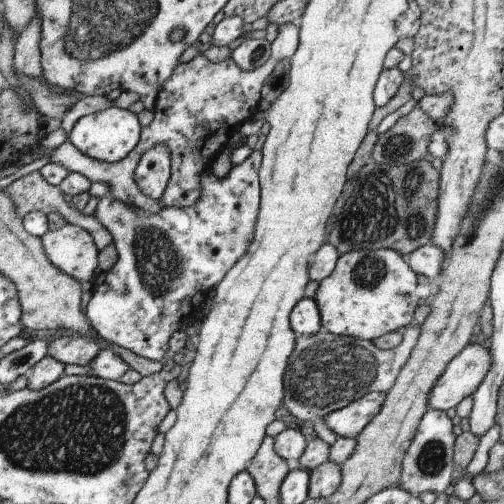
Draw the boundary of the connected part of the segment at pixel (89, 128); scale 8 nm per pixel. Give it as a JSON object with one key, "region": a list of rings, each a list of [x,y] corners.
{"region":[[[109,106],[109,108],[78,118],[67,136],[67,141],[80,153],[86,154],[92,159],[114,163],[133,150],[133,147],[139,142],[139,137],[140,127],[137,115],[132,113],[129,108]]]}

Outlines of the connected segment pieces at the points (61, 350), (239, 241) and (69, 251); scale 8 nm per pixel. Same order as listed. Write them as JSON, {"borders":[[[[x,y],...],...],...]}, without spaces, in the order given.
{"borders":[[[[77,335],[63,336],[48,344],[46,355],[65,364],[87,365],[97,353],[100,346],[89,339]]],[[[255,149],[243,162],[232,165],[222,178],[215,177],[211,170],[203,171],[199,179],[198,199],[188,207],[163,207],[150,213],[138,211],[109,194],[100,198],[92,215],[109,231],[117,259],[106,272],[104,281],[97,284],[91,293],[86,306],[88,323],[97,335],[149,360],[160,361],[163,358],[171,334],[188,323],[195,312],[199,312],[209,288],[213,288],[224,277],[252,241],[258,215],[258,168],[261,161],[261,151]]],[[[67,223],[58,230],[45,231],[39,238],[44,255],[61,272],[80,283],[94,276],[98,250],[84,228]]]]}

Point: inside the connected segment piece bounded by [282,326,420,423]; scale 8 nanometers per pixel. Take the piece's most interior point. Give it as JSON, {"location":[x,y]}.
{"location":[325,372]}

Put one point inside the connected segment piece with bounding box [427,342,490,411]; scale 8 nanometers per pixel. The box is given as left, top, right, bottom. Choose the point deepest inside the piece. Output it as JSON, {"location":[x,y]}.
{"location":[461,377]}

